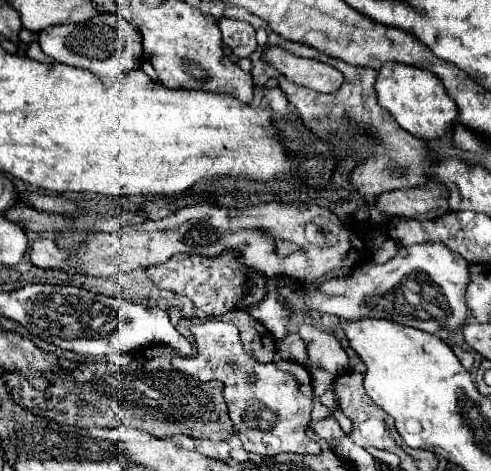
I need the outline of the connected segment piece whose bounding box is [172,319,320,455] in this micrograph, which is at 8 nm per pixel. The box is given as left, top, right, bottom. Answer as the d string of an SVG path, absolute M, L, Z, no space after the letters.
M204 321L194 323L192 333L198 343L196 357L172 359L172 367L188 373L200 381L220 379L224 383L223 396L234 423L234 435L242 441L246 451L258 455L288 453L318 453L320 445L306 435L306 425L312 411L310 371L292 361L260 363L242 349L238 329L232 323Z

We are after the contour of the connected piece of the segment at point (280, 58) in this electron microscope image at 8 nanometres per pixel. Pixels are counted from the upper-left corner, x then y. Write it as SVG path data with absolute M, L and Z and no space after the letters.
M270 47L266 51L264 59L268 63L272 63L280 73L284 73L290 81L304 85L308 89L314 89L314 91L332 93L344 81L344 75L338 69L334 69L326 63L320 63L320 61L314 61L314 59L294 57L292 53L288 53L280 47Z

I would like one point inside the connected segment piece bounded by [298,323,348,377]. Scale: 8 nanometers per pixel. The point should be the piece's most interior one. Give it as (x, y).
(324, 349)

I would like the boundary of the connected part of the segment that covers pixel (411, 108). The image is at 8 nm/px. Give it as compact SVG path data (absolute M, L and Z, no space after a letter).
M384 63L376 73L374 89L378 95L378 105L384 107L396 119L396 123L414 137L438 139L458 121L456 103L448 97L442 81L426 69L408 67L404 63Z

